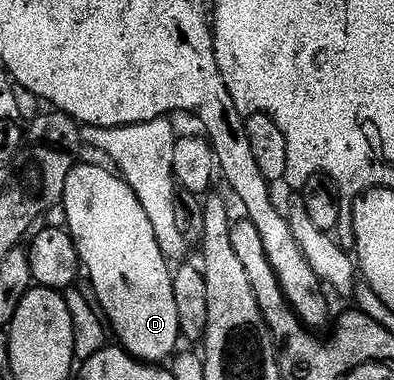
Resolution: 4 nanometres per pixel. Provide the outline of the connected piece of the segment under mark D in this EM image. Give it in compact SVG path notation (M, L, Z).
M74 164L67 175L63 198L67 232L73 237L84 272L95 287L104 320L121 340L120 348L138 361L165 363L178 352L177 341L182 340L172 290L174 274L135 191L124 177L109 169Z

